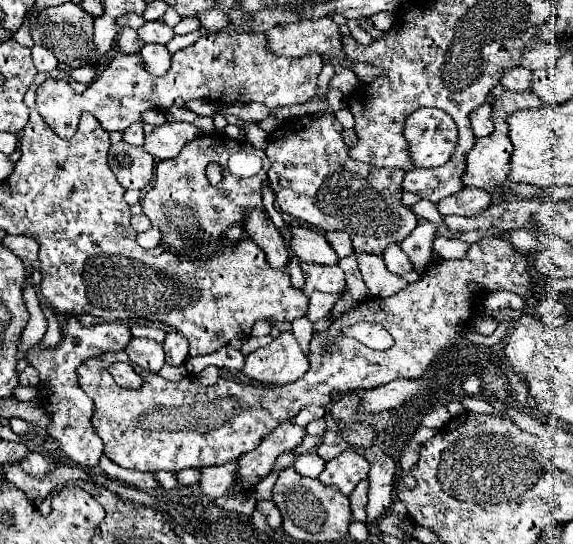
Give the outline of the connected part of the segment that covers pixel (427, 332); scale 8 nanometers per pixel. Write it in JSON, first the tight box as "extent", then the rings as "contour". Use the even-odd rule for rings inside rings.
{"extent":[77,237,537,471],"contour":[[[483,237],[469,247],[465,259],[431,263],[417,283],[411,283],[397,295],[385,299],[369,297],[355,309],[343,313],[327,333],[313,335],[309,371],[285,387],[253,387],[223,377],[213,387],[201,387],[195,377],[171,383],[157,373],[133,365],[143,377],[143,387],[139,391],[127,391],[121,389],[107,371],[113,361],[129,363],[125,351],[109,351],[91,357],[81,363],[77,377],[81,389],[95,403],[91,423],[103,439],[103,453],[117,465],[137,471],[181,471],[187,467],[199,469],[207,465],[223,465],[253,451],[269,431],[283,421],[293,419],[307,405],[315,403],[327,407],[335,395],[347,391],[373,389],[397,377],[417,379],[431,367],[433,359],[447,349],[447,345],[455,343],[459,331],[477,315],[477,311],[473,311],[475,293],[469,291],[471,281],[479,283],[483,291],[507,289],[525,299],[533,295],[533,285],[537,285],[533,265],[525,253],[515,251],[505,239]],[[359,321],[381,323],[393,335],[395,345],[387,351],[373,351],[343,335],[335,341],[335,331]],[[323,347],[331,347],[331,353]]]}

